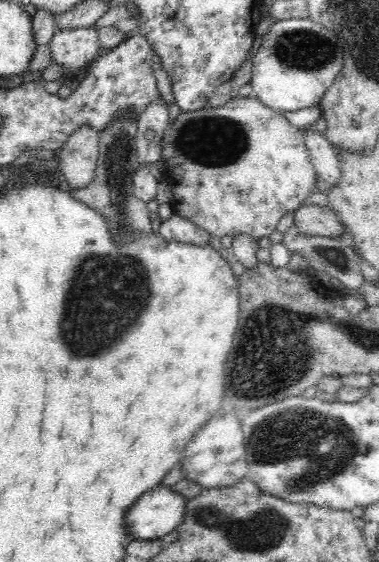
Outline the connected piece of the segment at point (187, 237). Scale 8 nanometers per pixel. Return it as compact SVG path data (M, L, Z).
M173 215L165 222L157 221L157 232L166 242L179 242L196 248L211 248L211 235L203 228L197 228L179 216Z

